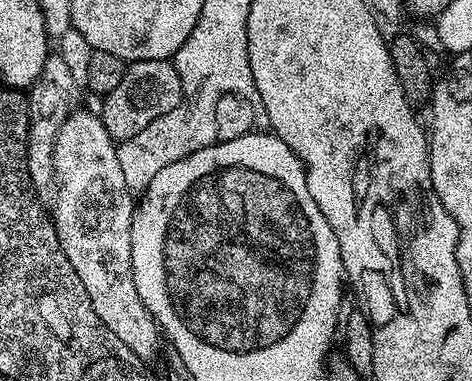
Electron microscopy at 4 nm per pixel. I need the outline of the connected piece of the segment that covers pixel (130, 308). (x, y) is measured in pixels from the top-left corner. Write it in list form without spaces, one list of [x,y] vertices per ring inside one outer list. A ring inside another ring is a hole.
[[[75,108],[71,112],[70,116],[63,121],[62,127],[56,135],[52,220],[56,227],[56,235],[60,239],[60,247],[64,251],[64,255],[68,255],[68,263],[72,263],[72,271],[76,271],[76,275],[80,275],[80,283],[84,283],[84,291],[88,291],[88,299],[92,303],[92,311],[96,311],[96,315],[100,315],[100,323],[104,323],[104,327],[108,327],[108,331],[112,331],[112,335],[116,335],[116,339],[120,339],[120,343],[124,343],[124,347],[128,347],[128,351],[132,351],[137,355],[139,362],[145,363],[145,361],[152,360],[158,353],[160,330],[157,321],[146,310],[144,303],[140,299],[140,295],[136,291],[134,272],[132,271],[132,219],[134,218],[134,210],[136,208],[136,197],[135,194],[131,193],[128,183],[124,183],[124,171],[120,167],[120,159],[118,158],[118,145],[108,135],[101,116],[97,112],[89,113],[88,110],[82,108]]]

